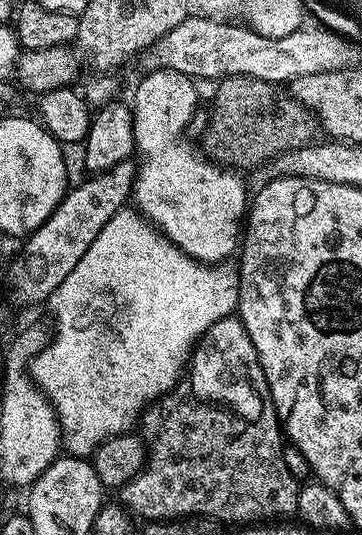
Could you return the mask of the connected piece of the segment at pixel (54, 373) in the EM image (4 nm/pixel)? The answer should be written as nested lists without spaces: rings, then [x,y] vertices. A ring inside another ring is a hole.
[[[132,207],[116,212],[67,278],[50,293],[47,308],[53,311],[57,333],[27,364],[34,383],[57,411],[64,451],[92,457],[104,440],[130,431],[150,404],[176,388],[201,335],[215,322],[236,313],[240,281],[236,263],[197,260],[172,244]]]

